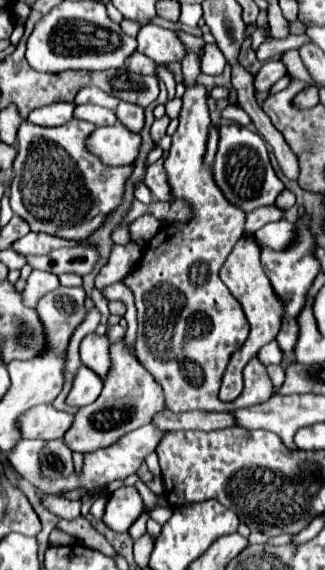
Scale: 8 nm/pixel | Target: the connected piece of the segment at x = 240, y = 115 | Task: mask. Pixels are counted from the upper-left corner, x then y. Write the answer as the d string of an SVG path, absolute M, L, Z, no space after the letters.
M239 105L226 107L221 112L221 116L242 126L246 126L251 123L249 115L247 115L247 113Z

